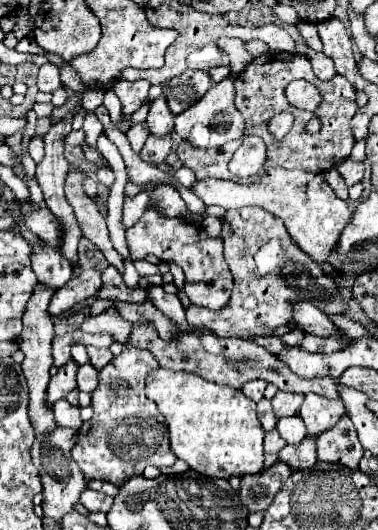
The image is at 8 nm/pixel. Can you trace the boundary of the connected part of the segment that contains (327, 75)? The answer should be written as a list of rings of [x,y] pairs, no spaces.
[[[296,44],[296,54],[304,54],[310,64],[312,64],[312,70],[316,72],[316,76],[320,80],[330,80],[334,78],[336,70],[334,70],[334,62],[326,56],[326,54],[320,54],[320,52],[314,52],[312,48],[308,48],[306,44]]]

